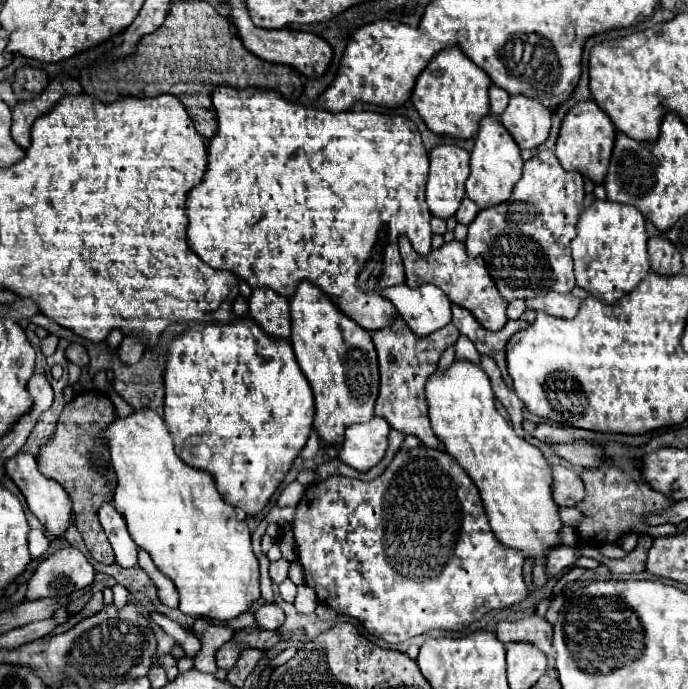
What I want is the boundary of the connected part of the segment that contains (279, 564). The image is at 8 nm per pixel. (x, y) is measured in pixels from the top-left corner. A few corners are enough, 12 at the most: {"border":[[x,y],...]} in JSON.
{"border":[[273,561],[269,567],[273,583],[287,579],[289,561]]}

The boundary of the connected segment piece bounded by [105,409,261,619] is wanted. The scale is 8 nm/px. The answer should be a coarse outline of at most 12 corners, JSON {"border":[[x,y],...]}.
{"border":[[151,409],[105,439],[113,505],[191,617],[261,597],[247,523]]}

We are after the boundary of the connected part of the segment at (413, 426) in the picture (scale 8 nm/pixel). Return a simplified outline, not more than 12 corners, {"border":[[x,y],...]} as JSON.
{"border":[[397,317],[375,331],[375,415],[441,449],[425,383],[455,345],[453,323],[419,339]]}

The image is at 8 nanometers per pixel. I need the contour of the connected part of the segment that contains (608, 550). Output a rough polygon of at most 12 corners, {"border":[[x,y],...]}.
{"border":[[613,543],[599,545],[603,557],[621,559],[627,555],[619,545]]}

